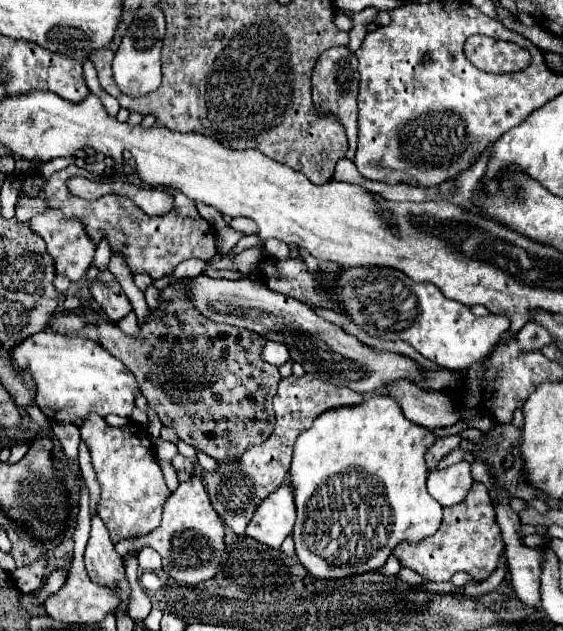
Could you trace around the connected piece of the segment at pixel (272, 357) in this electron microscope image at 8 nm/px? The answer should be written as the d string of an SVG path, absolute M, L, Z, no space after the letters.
M266 342L262 348L262 360L266 360L268 364L274 364L274 366L282 366L288 362L288 350L284 344Z

